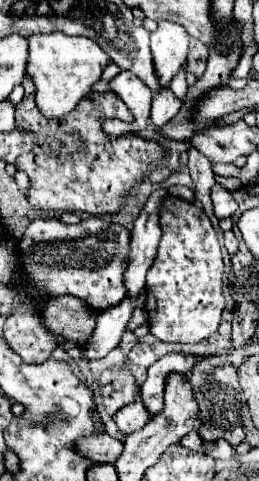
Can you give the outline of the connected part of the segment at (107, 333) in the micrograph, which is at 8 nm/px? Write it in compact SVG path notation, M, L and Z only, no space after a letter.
M142 293L136 301L124 299L120 305L114 305L112 309L104 309L96 317L96 329L92 331L92 337L88 337L82 353L86 359L102 359L106 357L118 343L124 333L124 327L136 307L142 307L146 299L146 293Z

